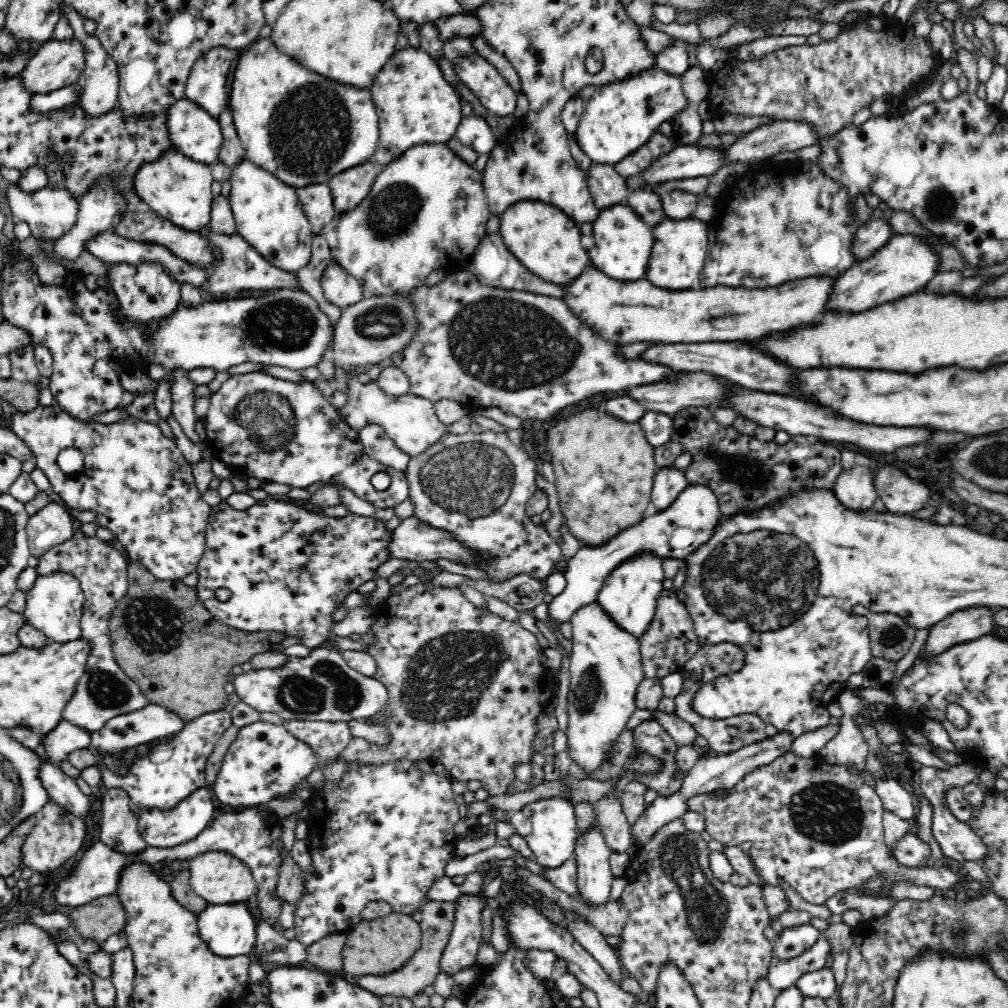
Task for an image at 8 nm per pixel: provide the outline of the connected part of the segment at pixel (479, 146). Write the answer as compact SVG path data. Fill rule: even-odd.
M476 115L463 118L456 130L456 138L478 153L490 153L498 143L492 128L484 118Z

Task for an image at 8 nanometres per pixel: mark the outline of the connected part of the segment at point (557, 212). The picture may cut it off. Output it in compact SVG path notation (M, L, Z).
M540 201L513 204L499 215L499 233L506 248L530 272L546 282L567 285L578 278L589 261L589 250L583 247L580 225L554 205Z

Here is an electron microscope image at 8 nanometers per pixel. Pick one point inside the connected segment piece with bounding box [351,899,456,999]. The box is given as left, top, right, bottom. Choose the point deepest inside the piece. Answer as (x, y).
(436, 918)

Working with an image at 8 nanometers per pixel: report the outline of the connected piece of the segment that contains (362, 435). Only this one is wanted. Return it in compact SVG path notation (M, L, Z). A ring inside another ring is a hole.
M367 424L358 431L359 440L368 456L385 464L388 469L394 468L403 473L408 470L411 456L402 452L380 425Z

